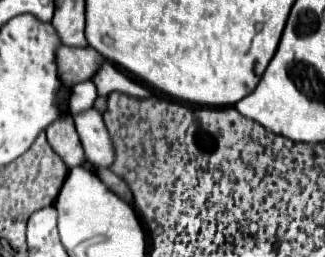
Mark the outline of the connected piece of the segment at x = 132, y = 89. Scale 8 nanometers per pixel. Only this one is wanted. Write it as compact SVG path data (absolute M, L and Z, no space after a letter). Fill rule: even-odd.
M105 62L91 80L95 82L95 86L99 90L99 96L107 96L113 90L119 90L129 96L151 96L151 90L147 86L125 76L125 72L115 68L111 62Z

